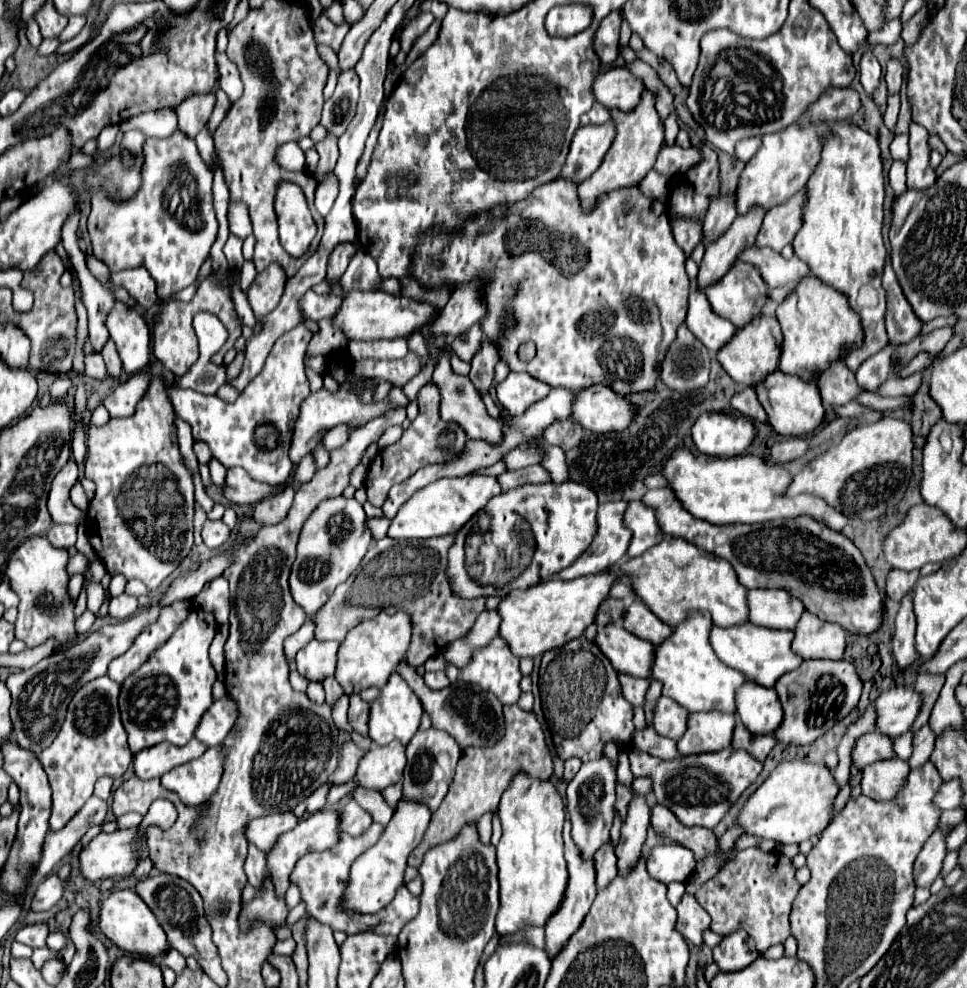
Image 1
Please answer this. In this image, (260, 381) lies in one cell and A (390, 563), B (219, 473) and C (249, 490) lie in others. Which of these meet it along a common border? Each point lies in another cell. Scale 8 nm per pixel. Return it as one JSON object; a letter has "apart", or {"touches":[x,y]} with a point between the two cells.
{"A":"apart","B":{"touches":[219,461]},"C":{"touches":[251,477]}}

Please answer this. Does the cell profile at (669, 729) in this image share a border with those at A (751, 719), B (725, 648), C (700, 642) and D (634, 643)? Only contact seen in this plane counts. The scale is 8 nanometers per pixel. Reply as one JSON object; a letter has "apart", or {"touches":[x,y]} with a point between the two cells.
{"A":"apart","B":"apart","C":{"touches":[676,702]},"D":"apart"}

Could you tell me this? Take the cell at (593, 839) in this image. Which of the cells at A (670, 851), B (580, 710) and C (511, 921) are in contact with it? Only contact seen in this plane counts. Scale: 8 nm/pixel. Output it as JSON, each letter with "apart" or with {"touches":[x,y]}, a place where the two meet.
{"A":"apart","B":{"touches":[593,759]},"C":{"touches":[566,809]}}

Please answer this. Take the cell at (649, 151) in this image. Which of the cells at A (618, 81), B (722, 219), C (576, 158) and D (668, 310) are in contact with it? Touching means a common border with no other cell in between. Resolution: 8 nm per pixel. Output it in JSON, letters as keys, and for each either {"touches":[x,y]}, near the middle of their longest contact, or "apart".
{"A":{"touches":[632,108]},"B":"apart","C":{"touches":[606,152]},"D":{"touches":[599,196]}}

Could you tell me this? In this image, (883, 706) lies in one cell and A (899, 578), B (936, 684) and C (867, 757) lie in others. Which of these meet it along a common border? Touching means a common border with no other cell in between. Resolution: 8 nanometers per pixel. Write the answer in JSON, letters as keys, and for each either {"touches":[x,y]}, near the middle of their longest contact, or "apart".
{"A":"apart","B":{"touches":[919,707]},"C":{"touches":[883,733]}}

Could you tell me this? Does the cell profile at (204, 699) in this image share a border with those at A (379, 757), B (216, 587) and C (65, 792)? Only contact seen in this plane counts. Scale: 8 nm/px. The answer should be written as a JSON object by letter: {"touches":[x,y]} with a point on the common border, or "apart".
{"A":"apart","B":{"touches":[207,610]},"C":{"touches":[122,722]}}

